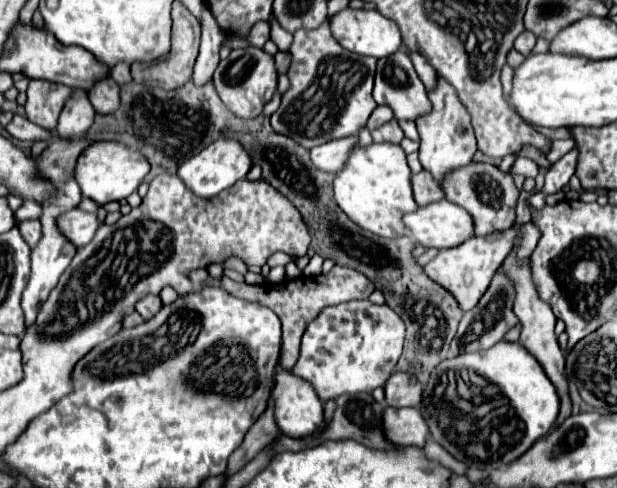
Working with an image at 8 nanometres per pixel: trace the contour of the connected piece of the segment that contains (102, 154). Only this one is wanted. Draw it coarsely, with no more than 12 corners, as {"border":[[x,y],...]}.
{"border":[[120,141],[88,145],[74,177],[98,205],[126,199],[150,171]]}

